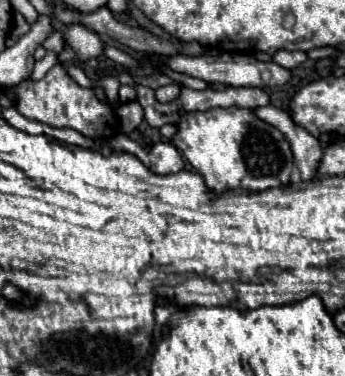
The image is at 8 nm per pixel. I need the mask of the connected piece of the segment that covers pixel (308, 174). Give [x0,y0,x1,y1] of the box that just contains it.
[254,105,322,181]

